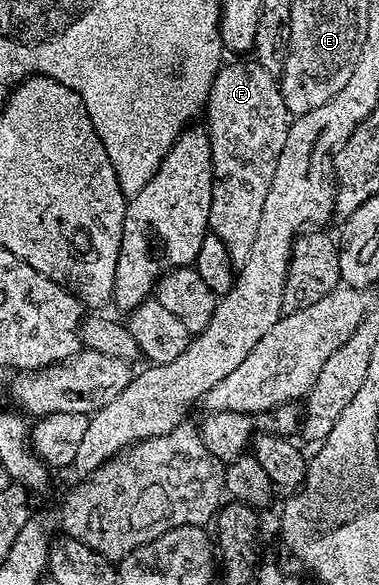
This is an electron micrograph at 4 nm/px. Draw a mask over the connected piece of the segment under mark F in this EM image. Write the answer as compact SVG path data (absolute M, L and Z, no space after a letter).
M232 58L229 64L228 61L221 63L212 79L206 116L207 112L206 131L212 155L212 197L208 226L211 235L222 238L233 265L239 266L246 262L254 246L258 222L262 222L262 206L266 206L266 194L270 194L270 182L274 182L274 170L278 170L278 158L282 154L282 146L286 146L290 113L280 93L279 79L255 58Z

